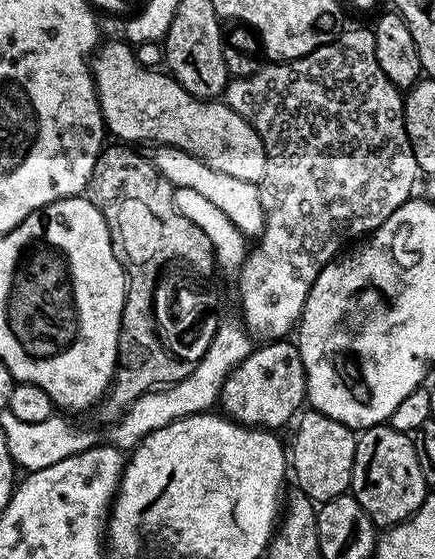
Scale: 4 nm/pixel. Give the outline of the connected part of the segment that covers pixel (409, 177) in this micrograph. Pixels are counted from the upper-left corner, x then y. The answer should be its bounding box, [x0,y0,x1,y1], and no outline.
[223,30,419,341]

